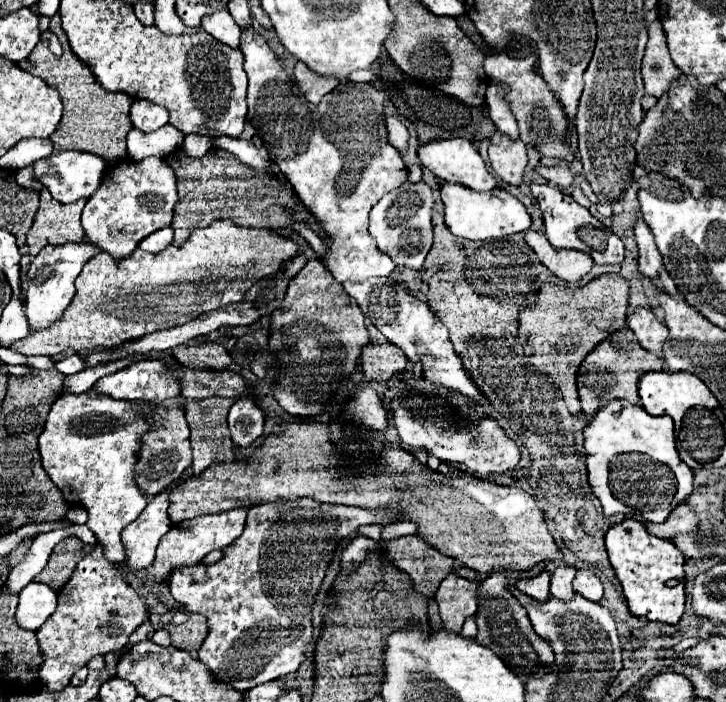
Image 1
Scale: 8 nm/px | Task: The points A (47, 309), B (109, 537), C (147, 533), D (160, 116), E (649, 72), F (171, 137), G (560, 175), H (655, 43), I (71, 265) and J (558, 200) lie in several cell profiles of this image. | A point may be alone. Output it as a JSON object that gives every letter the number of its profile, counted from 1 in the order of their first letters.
{"A":1,"B":2,"C":3,"D":4,"E":5,"F":6,"G":7,"H":5,"I":1,"J":8}

